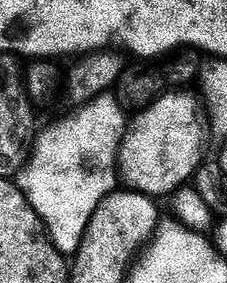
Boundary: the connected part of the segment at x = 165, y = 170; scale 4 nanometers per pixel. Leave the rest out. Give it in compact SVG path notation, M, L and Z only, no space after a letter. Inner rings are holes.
M169 90L135 116L119 153L118 168L123 183L153 198L167 197L187 185L205 159L204 116L200 104L188 90Z

